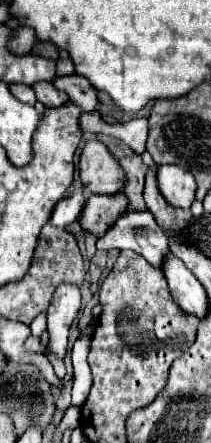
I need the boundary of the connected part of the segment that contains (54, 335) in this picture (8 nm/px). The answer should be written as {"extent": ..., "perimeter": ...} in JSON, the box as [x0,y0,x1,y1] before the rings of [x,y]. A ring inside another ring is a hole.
{"extent":[49,284,81,358],"perimeter":[[[61,284],[49,306],[49,348],[55,356],[63,358],[67,348],[67,334],[73,318],[77,316],[81,300],[77,300],[77,288],[73,284]]]}

